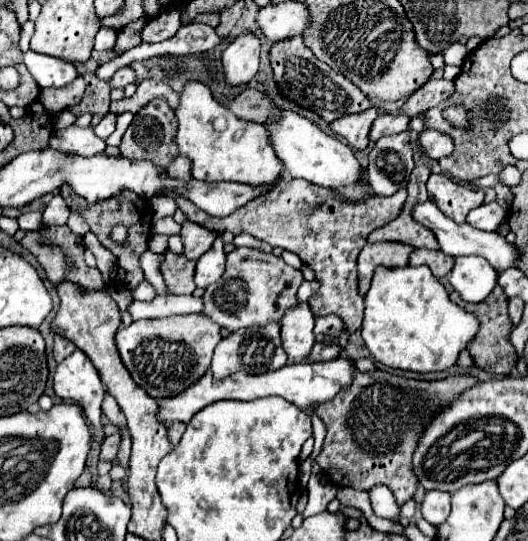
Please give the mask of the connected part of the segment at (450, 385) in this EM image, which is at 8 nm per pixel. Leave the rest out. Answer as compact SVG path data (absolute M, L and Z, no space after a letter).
M386 370L356 372L348 390L316 408L328 428L324 448L316 458L318 466L336 486L370 490L374 484L386 484L398 504L404 504L420 484L412 474L412 454L420 434L424 434L424 426L478 382L470 374L452 374L442 380L410 380Z

